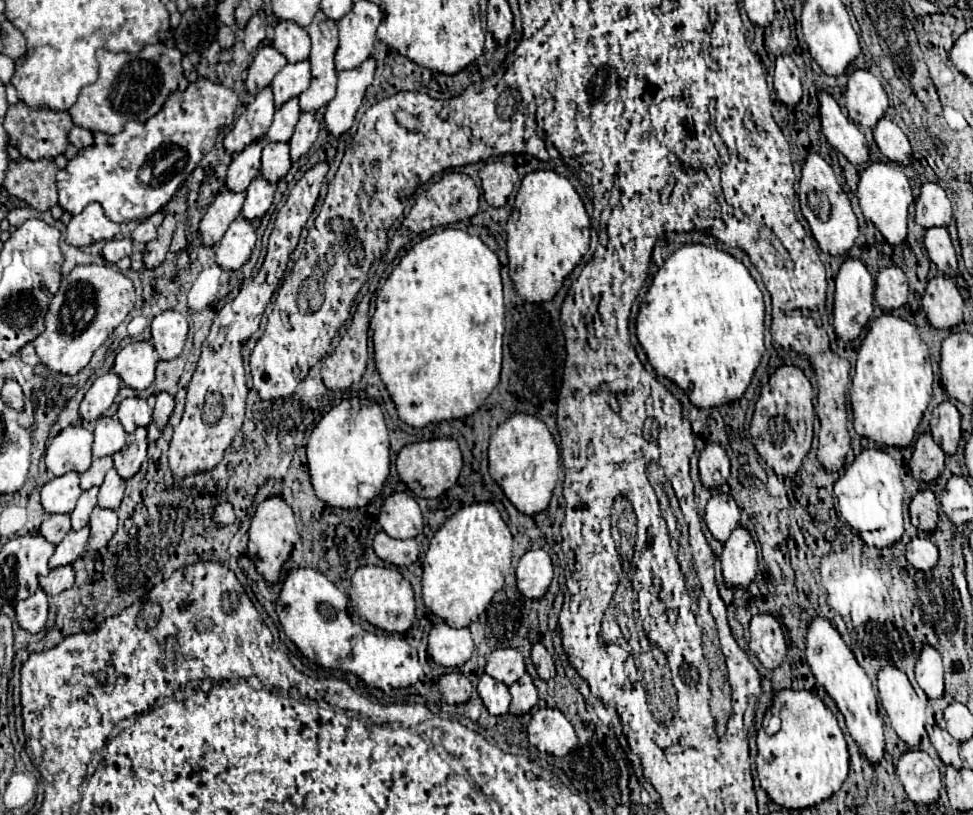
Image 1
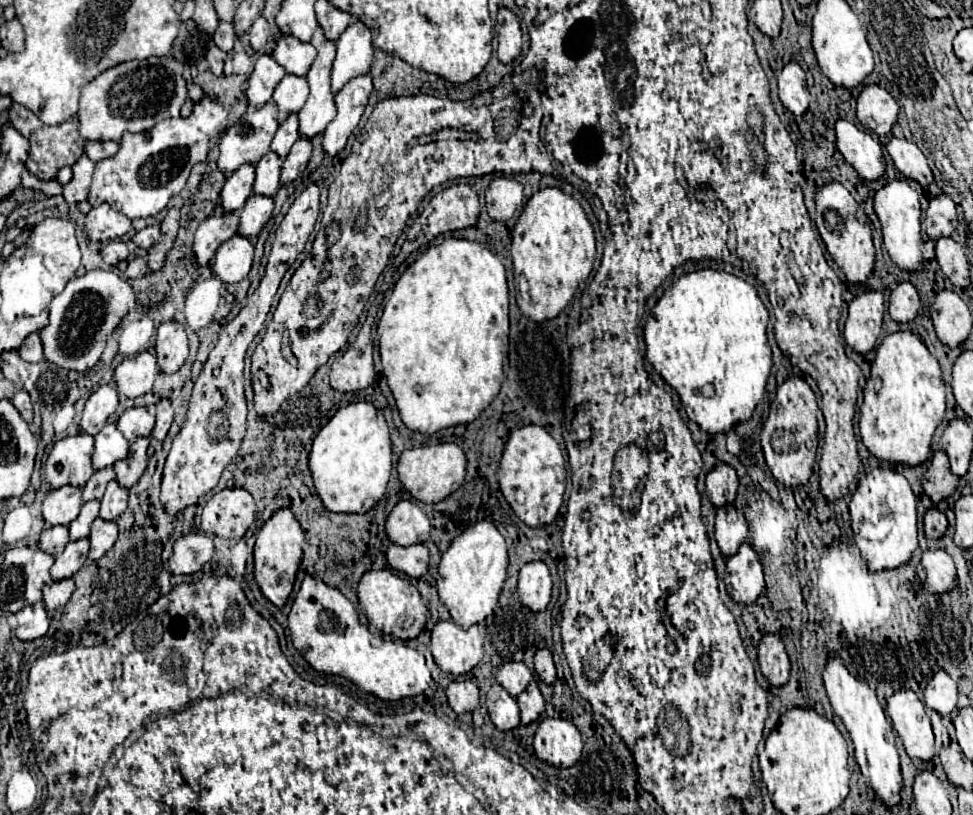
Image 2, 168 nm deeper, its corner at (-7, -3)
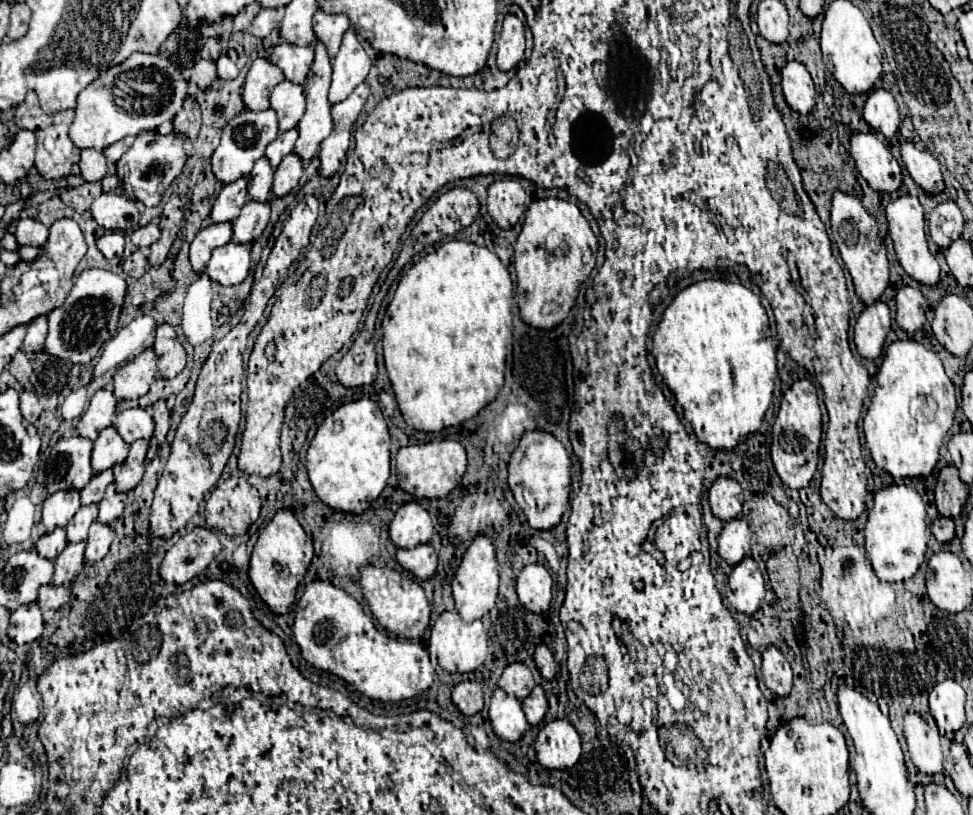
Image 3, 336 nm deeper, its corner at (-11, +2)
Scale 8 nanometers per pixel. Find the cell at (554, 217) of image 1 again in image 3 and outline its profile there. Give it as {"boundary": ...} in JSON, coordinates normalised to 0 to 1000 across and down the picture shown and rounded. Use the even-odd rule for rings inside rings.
{"boundary":[[[561,242],[547,247],[547,252],[541,259],[536,283],[528,298],[528,325],[530,325],[530,345],[532,345],[532,377],[536,394],[547,399],[547,401],[557,401],[557,404],[567,404],[576,399],[596,357],[596,350],[604,342],[604,337],[610,330],[613,323],[613,308],[615,308],[615,293],[606,281],[606,274],[602,266],[596,261],[592,249],[573,244],[573,242]]]}

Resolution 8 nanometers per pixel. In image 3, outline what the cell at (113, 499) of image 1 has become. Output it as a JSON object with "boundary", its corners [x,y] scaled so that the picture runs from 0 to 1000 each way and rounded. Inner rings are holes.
{"boundary":[[[113,595],[109,600],[109,607],[107,612],[101,617],[103,622],[103,629],[101,629],[101,639],[103,642],[115,642],[117,637],[121,637],[125,629],[127,629],[127,622],[129,622],[129,605],[121,605],[117,595]]]}

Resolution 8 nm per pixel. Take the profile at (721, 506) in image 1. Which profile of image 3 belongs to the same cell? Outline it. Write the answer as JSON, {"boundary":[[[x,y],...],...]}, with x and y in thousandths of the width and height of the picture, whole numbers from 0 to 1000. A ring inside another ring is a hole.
{"boundary":[[[754,634],[746,639],[738,659],[740,683],[746,686],[748,693],[758,693],[771,679],[771,661],[773,661],[773,652],[765,637]]]}

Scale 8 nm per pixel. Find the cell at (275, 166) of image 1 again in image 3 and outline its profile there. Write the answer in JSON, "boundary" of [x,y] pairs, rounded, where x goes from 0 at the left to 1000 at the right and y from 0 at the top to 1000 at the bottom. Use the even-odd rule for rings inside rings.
{"boundary":[[[273,193],[265,195],[257,217],[255,217],[255,237],[263,247],[275,247],[277,232],[282,222],[282,205]]]}

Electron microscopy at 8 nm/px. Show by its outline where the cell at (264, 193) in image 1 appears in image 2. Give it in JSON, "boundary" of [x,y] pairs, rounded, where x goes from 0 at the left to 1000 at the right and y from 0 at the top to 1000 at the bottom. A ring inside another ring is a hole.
{"boundary":[[[259,238],[253,245],[253,253],[249,255],[247,272],[245,272],[245,287],[253,290],[253,292],[265,290],[267,282],[271,280],[271,275],[277,270],[280,258],[282,258],[282,245],[280,243]]]}

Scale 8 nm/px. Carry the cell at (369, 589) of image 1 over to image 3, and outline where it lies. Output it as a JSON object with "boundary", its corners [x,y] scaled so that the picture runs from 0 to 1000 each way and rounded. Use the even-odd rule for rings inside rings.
{"boundary":[[[378,693],[371,701],[370,718],[380,742],[382,755],[395,772],[415,784],[428,784],[436,779],[436,774],[442,767],[442,740],[436,730],[436,723],[423,708],[409,703],[405,698],[399,698],[399,696],[393,698],[393,696]]]}

